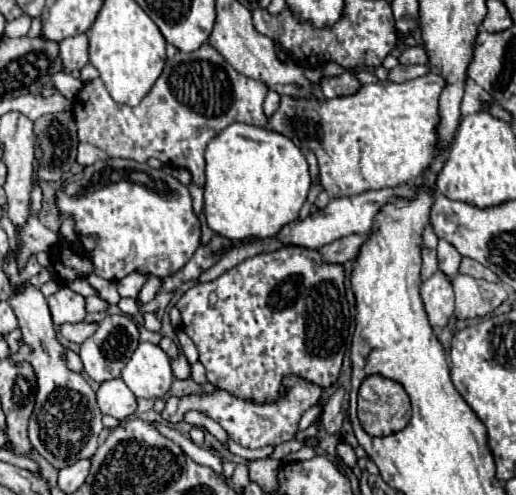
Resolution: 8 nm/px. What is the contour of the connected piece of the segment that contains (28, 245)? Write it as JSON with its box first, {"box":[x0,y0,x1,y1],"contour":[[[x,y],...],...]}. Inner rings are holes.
{"box":[18,180,58,268],"contour":[[[34,180],[34,188],[32,188],[32,204],[30,204],[30,212],[32,212],[32,218],[26,222],[26,226],[20,230],[20,256],[18,256],[18,262],[20,262],[20,268],[24,268],[26,260],[30,254],[38,254],[40,250],[50,250],[54,244],[58,244],[58,234],[48,230],[40,218],[38,218],[38,212],[40,212],[40,202],[42,202],[42,192],[40,192],[40,186],[38,182]]]}

